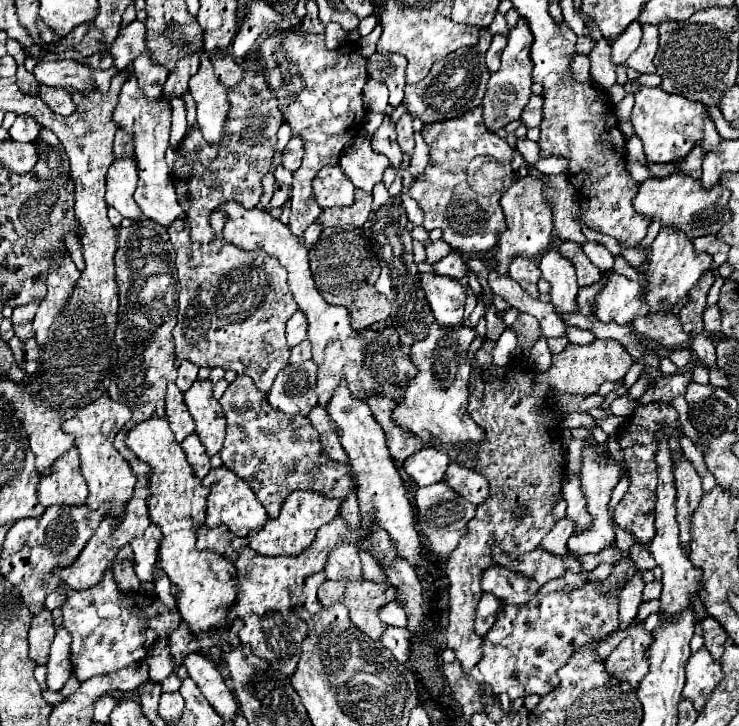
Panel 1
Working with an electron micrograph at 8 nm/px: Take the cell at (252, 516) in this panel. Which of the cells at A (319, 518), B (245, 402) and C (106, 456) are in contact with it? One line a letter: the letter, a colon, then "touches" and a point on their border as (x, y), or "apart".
A: touches (258, 528)
B: touches (250, 488)
C: apart

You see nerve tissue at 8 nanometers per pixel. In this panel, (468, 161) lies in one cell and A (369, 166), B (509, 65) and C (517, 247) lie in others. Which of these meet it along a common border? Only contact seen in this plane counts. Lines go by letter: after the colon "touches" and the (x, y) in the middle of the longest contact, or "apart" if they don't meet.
A: apart
B: touches (485, 121)
C: touches (503, 213)

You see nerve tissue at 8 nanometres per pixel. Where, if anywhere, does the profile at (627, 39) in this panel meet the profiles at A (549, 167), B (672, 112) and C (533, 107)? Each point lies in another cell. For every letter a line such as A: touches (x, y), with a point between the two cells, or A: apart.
A: apart
B: apart
C: apart

